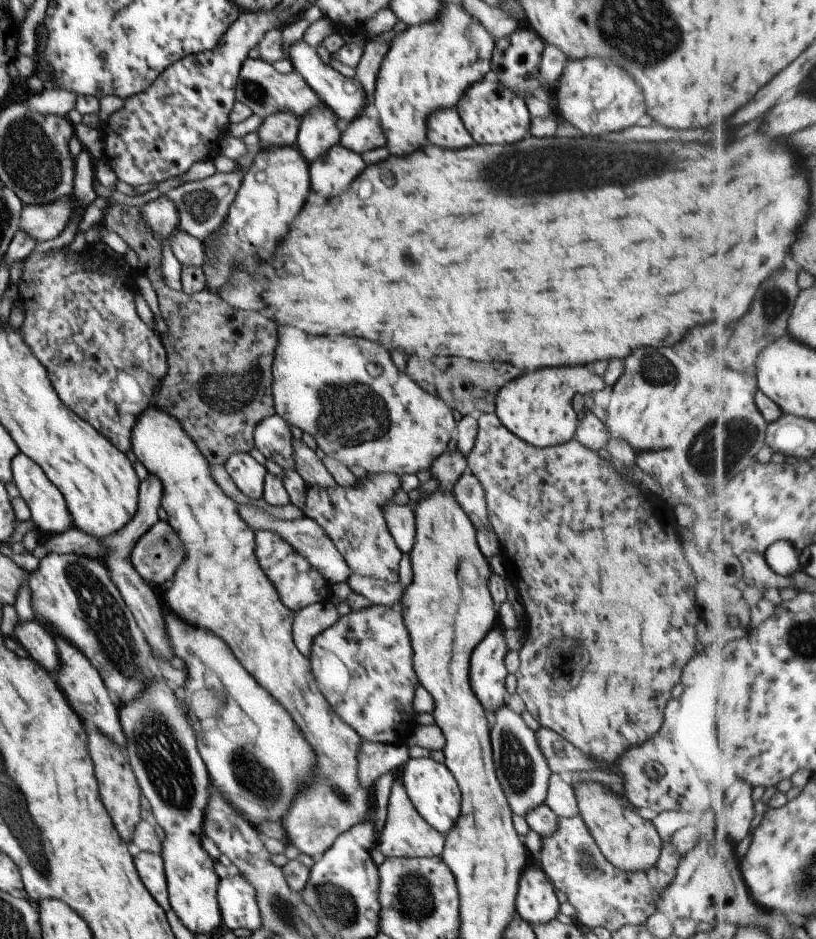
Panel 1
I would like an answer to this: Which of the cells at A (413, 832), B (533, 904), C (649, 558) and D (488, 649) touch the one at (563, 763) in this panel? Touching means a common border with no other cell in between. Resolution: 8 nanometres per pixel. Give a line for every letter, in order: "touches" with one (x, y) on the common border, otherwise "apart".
A: apart
B: apart
C: touches (572, 745)
D: apart

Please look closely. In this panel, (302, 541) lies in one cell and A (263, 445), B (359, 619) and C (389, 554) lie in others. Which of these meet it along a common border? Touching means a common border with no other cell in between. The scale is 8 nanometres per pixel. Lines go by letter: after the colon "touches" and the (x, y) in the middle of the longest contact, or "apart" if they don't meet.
A: apart
B: apart
C: touches (330, 540)

